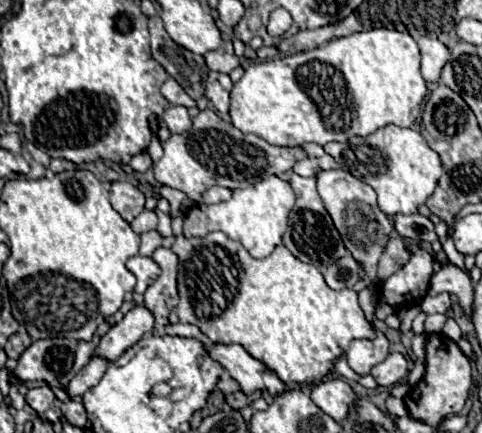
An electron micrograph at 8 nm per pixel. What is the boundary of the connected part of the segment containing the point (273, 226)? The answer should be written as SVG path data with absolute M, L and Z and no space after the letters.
M272 175L246 189L234 189L228 201L190 207L184 217L184 237L204 237L210 231L222 231L230 239L240 241L252 257L262 259L268 257L276 245L282 243L282 235L288 227L288 213L294 201L296 195L292 193L288 181Z

